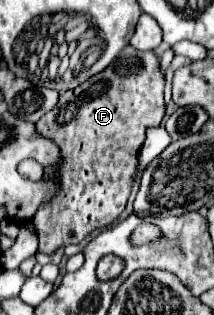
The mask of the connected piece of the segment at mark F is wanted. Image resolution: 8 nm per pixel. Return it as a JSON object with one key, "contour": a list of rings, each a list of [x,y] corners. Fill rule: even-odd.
{"contour":[[[126,46],[120,56],[100,74],[92,76],[74,90],[60,94],[58,104],[36,122],[36,130],[56,142],[62,150],[62,166],[56,172],[60,180],[60,192],[56,200],[44,204],[34,216],[34,226],[40,238],[40,252],[54,254],[60,246],[80,244],[92,230],[108,228],[124,210],[132,190],[132,180],[138,170],[138,154],[146,136],[146,128],[158,126],[164,118],[164,72],[154,52],[140,52]]]}

